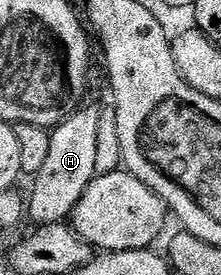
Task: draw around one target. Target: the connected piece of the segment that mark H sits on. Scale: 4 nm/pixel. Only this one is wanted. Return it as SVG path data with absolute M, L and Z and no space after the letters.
M86 104L78 108L76 113L72 113L67 120L60 125L52 126L49 138L51 147L47 150L47 160L43 162L43 168L38 173L32 174L33 190L27 193L27 217L33 220L34 226L39 225L59 225L68 222L73 215L73 208L83 197L83 191L93 182L94 177L98 176L96 171L96 151L99 144L99 119L101 110L97 105Z

